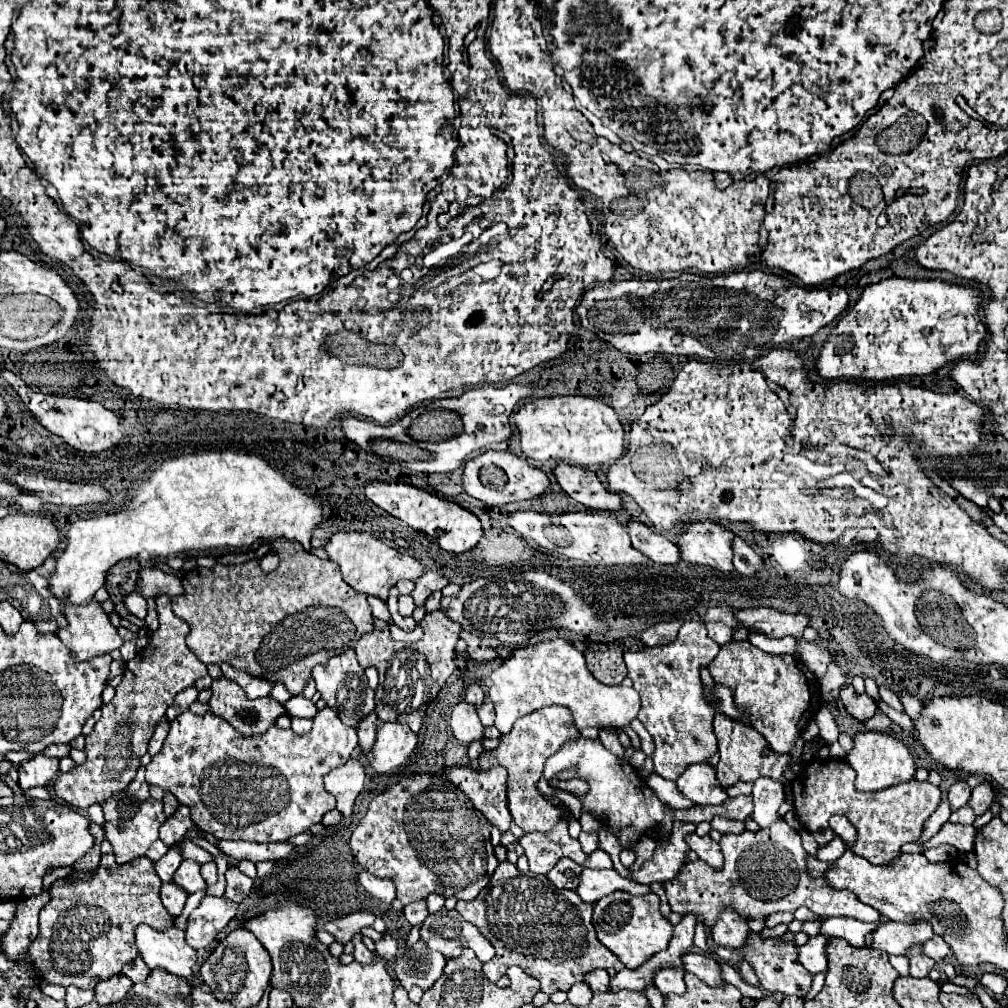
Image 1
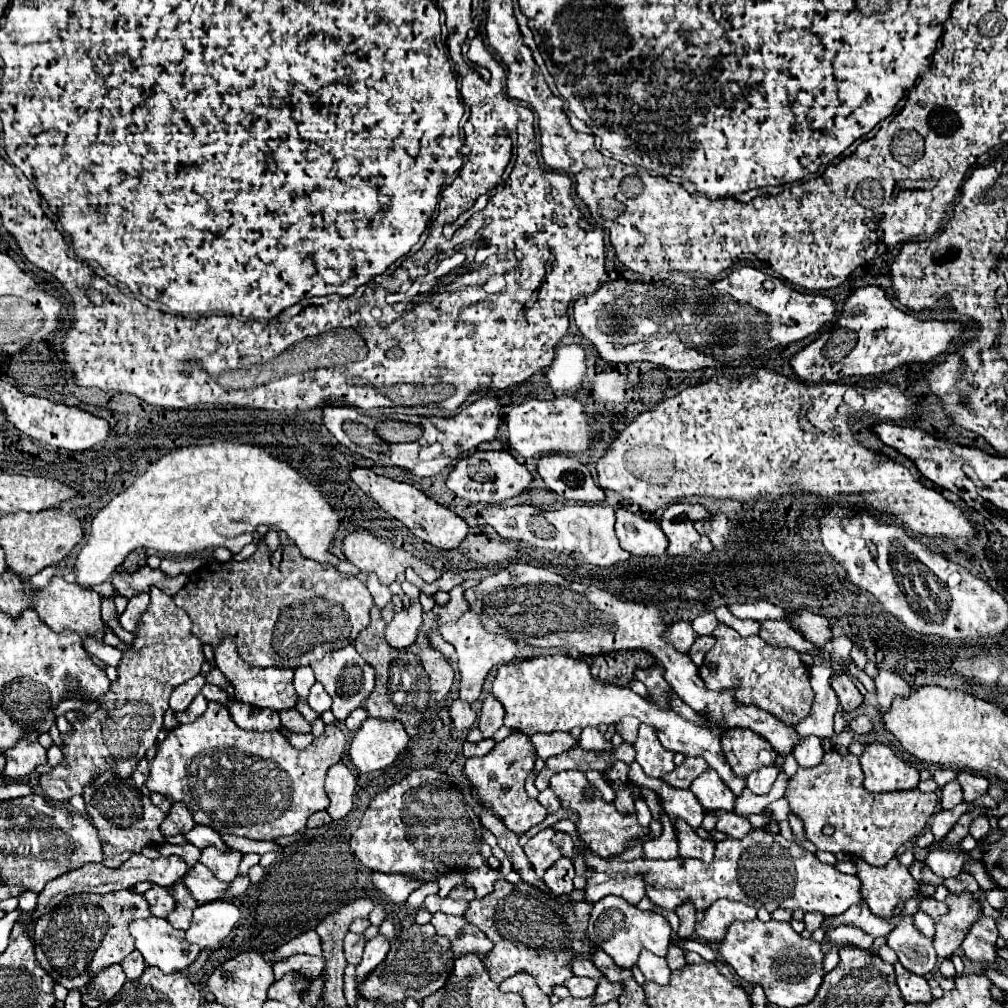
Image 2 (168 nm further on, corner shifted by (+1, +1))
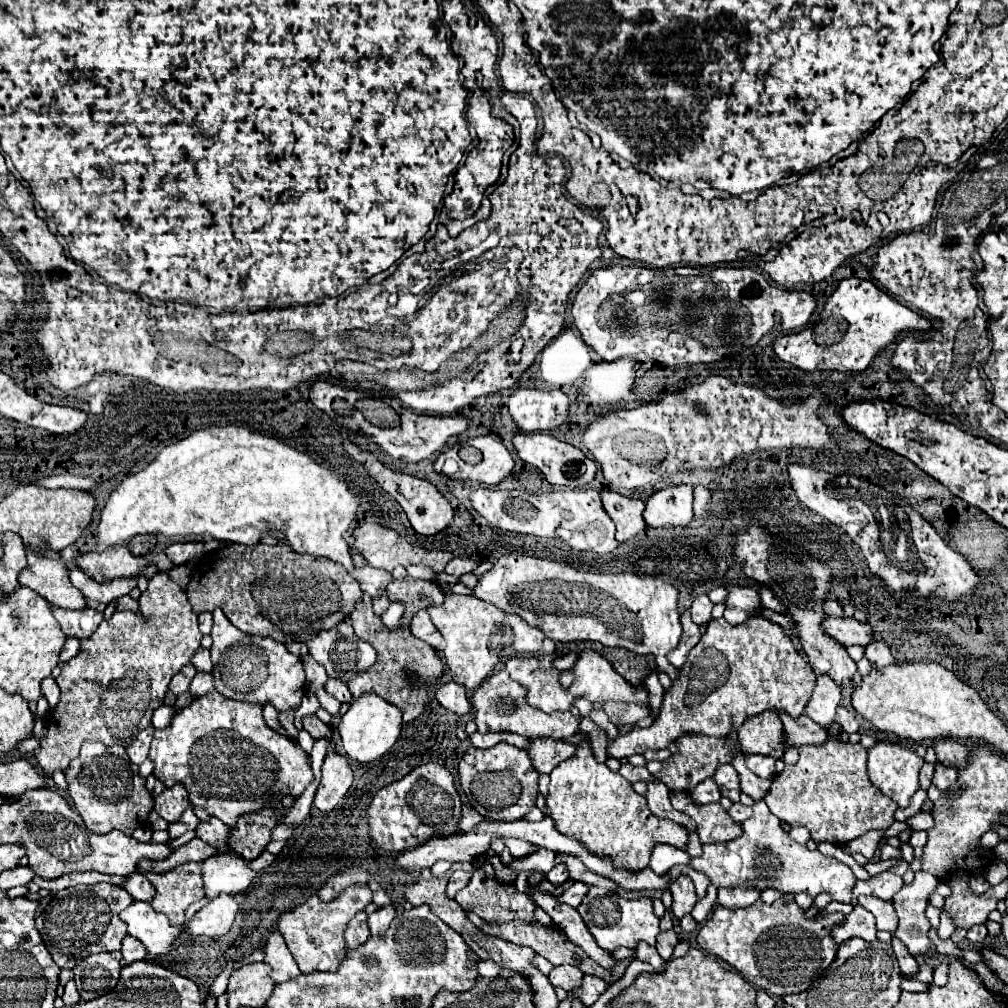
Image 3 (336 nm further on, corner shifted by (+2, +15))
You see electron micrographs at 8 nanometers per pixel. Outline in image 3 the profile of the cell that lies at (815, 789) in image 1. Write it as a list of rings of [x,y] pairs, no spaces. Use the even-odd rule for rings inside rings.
[[[837,736],[827,738],[823,744],[801,746],[799,760],[785,766],[785,770],[773,778],[765,802],[779,820],[809,828],[811,840],[815,842],[845,846],[869,830],[885,832],[895,822],[897,804],[871,784],[865,752],[861,744],[843,742]]]

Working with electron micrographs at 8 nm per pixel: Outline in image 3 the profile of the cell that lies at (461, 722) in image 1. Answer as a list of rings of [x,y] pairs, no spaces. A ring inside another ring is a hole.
[[[455,682],[443,684],[443,686],[437,690],[435,698],[437,698],[437,702],[439,702],[443,708],[455,712],[457,716],[465,716],[465,714],[471,712],[471,702],[469,702],[469,698],[467,698],[467,690],[465,690],[461,684],[455,684]]]

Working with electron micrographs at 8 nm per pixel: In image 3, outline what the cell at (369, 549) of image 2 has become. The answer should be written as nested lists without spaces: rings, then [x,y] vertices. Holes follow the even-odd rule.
[[[361,524],[353,530],[353,538],[355,538],[355,548],[365,556],[365,560],[375,566],[375,568],[383,568],[383,570],[393,570],[395,566],[413,566],[413,564],[425,564],[429,568],[433,568],[435,572],[443,572],[445,564],[453,558],[447,552],[439,552],[439,550],[425,550],[421,546],[415,546],[411,542],[407,542],[405,538],[401,538],[395,530],[379,526],[379,524]]]

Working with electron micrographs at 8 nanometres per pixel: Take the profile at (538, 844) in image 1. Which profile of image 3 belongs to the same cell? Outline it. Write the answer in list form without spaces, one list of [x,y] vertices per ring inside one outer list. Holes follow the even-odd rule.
[[[507,838],[505,846],[509,848],[509,852],[513,856],[525,856],[525,854],[529,854],[535,848],[535,844],[531,844],[527,840],[521,840],[521,838]]]

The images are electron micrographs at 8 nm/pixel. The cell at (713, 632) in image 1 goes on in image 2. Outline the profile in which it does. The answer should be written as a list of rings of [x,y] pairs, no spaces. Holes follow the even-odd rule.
[[[706,612],[706,614],[698,616],[698,618],[692,622],[692,628],[696,630],[696,634],[708,636],[708,634],[712,634],[712,630],[714,630],[718,624],[720,624],[720,622],[716,622],[714,612]]]

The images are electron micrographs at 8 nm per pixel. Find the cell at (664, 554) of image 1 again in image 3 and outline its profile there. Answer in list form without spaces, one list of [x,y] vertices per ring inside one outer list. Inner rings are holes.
[[[603,490],[601,500],[603,500],[603,508],[611,516],[611,520],[617,524],[615,538],[619,542],[633,538],[635,534],[639,534],[647,528],[647,524],[643,520],[643,512],[645,512],[643,500],[633,500],[633,498],[621,496],[611,490]]]

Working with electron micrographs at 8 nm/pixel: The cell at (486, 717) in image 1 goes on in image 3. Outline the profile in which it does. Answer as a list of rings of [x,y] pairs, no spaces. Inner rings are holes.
[[[497,672],[489,676],[471,696],[471,704],[475,708],[475,724],[479,732],[515,732],[525,738],[553,738],[553,740],[563,740],[569,738],[577,732],[581,716],[573,716],[571,712],[553,712],[545,714],[543,710],[531,708],[523,704],[523,688],[507,676],[507,672]]]

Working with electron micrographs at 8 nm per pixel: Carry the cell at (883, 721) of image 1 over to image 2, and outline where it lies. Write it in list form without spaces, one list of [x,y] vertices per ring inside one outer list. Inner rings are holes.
[[[856,716],[848,722],[848,726],[854,734],[868,734],[872,730],[872,722],[868,716]]]

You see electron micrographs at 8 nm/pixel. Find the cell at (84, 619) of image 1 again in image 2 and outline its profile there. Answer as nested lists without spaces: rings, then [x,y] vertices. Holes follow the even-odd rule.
[[[52,576],[50,584],[36,592],[34,610],[56,632],[68,628],[80,636],[94,636],[98,630],[108,628],[100,616],[100,596],[94,590],[76,586],[76,582],[66,582],[62,576]]]

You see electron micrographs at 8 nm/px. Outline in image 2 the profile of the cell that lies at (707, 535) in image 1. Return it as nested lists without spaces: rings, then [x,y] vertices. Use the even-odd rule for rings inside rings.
[[[672,504],[664,510],[660,528],[664,530],[668,538],[668,554],[690,554],[694,550],[698,552],[712,552],[712,542],[708,536],[702,536],[694,530],[694,520],[708,518],[708,510],[704,506],[684,506],[684,504]]]

